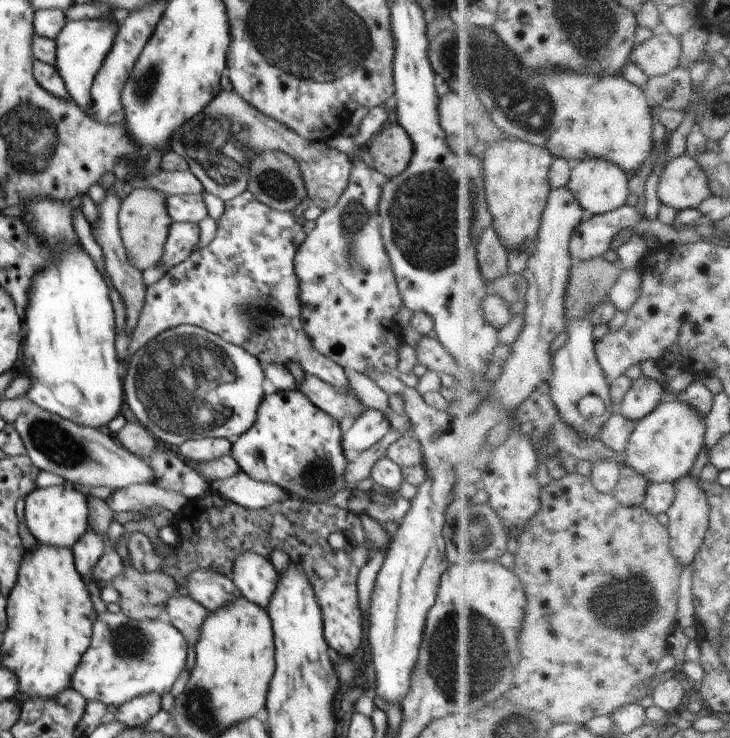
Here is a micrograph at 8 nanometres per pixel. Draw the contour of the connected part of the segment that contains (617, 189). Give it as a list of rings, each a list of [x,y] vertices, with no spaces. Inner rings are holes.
[[[593,158],[575,164],[569,187],[586,212],[598,216],[617,211],[628,204],[632,192],[630,182],[631,178],[622,166],[604,158]]]

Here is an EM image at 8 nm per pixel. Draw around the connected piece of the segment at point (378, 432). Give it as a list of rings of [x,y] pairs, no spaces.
[[[366,408],[358,418],[349,426],[346,432],[342,433],[342,448],[344,452],[362,452],[363,450],[368,450],[371,446],[374,446],[377,442],[380,442],[386,434],[391,431],[390,421],[380,410],[374,408]]]

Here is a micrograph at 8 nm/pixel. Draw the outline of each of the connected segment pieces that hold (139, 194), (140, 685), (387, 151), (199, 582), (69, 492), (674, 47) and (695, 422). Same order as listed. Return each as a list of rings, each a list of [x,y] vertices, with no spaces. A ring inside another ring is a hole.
[[[136,188],[123,201],[119,208],[119,230],[130,264],[140,271],[156,266],[161,262],[164,245],[173,220],[166,208],[168,191],[158,192],[154,188]]]
[[[106,611],[104,614],[97,614],[90,646],[76,666],[70,686],[79,692],[87,702],[100,700],[107,706],[110,704],[121,705],[136,696],[150,694],[150,692],[162,696],[166,692],[170,692],[176,678],[184,670],[185,664],[188,662],[186,656],[188,656],[186,638],[165,617],[156,620],[136,620],[123,611],[118,613]]]
[[[394,123],[375,135],[365,147],[365,154],[374,170],[390,179],[404,172],[414,154],[414,145],[402,126]]]
[[[196,570],[188,576],[188,595],[210,613],[226,606],[239,593],[234,581],[214,570]]]
[[[72,484],[36,487],[26,497],[25,522],[40,544],[71,549],[89,529],[87,495],[73,488]]]
[[[659,29],[652,38],[634,49],[631,60],[651,78],[678,70],[683,55],[683,38]]]
[[[664,400],[652,414],[639,421],[628,445],[628,465],[651,483],[675,483],[693,474],[706,446],[706,418],[702,412],[682,400]]]

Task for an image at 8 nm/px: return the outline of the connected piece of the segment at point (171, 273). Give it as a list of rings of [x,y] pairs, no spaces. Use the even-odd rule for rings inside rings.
[[[248,190],[239,194],[236,198],[232,198],[232,200],[227,200],[225,202],[224,214],[222,214],[220,220],[217,221],[217,231],[214,240],[212,240],[208,246],[192,251],[192,254],[186,260],[173,266],[173,268],[166,272],[158,282],[151,282],[147,285],[144,308],[142,308],[142,312],[140,312],[138,326],[136,326],[136,330],[132,332],[132,336],[130,337],[130,352],[134,350],[132,346],[136,346],[136,348],[138,348],[138,346],[144,346],[147,342],[150,342],[150,340],[155,339],[159,334],[178,325],[197,326],[208,332],[213,332],[215,335],[221,336],[224,340],[227,340],[236,346],[244,348],[244,350],[247,350],[252,356],[255,356],[261,362],[262,366],[270,363],[284,364],[287,366],[290,362],[296,362],[305,374],[312,374],[312,376],[320,378],[320,380],[330,384],[332,388],[336,388],[336,390],[348,388],[349,380],[346,375],[347,370],[338,366],[335,362],[332,362],[330,358],[326,358],[324,354],[320,354],[320,352],[312,346],[310,338],[306,336],[306,332],[304,332],[304,328],[302,328],[300,300],[298,300],[298,296],[300,296],[300,287],[298,286],[296,272],[294,272],[294,256],[296,256],[296,251],[298,250],[298,247],[301,246],[306,235],[306,229],[303,227],[301,221],[294,218],[292,212],[278,212],[278,210],[274,210],[273,208],[266,206],[266,204],[262,204],[259,200],[256,200],[254,195]]]

